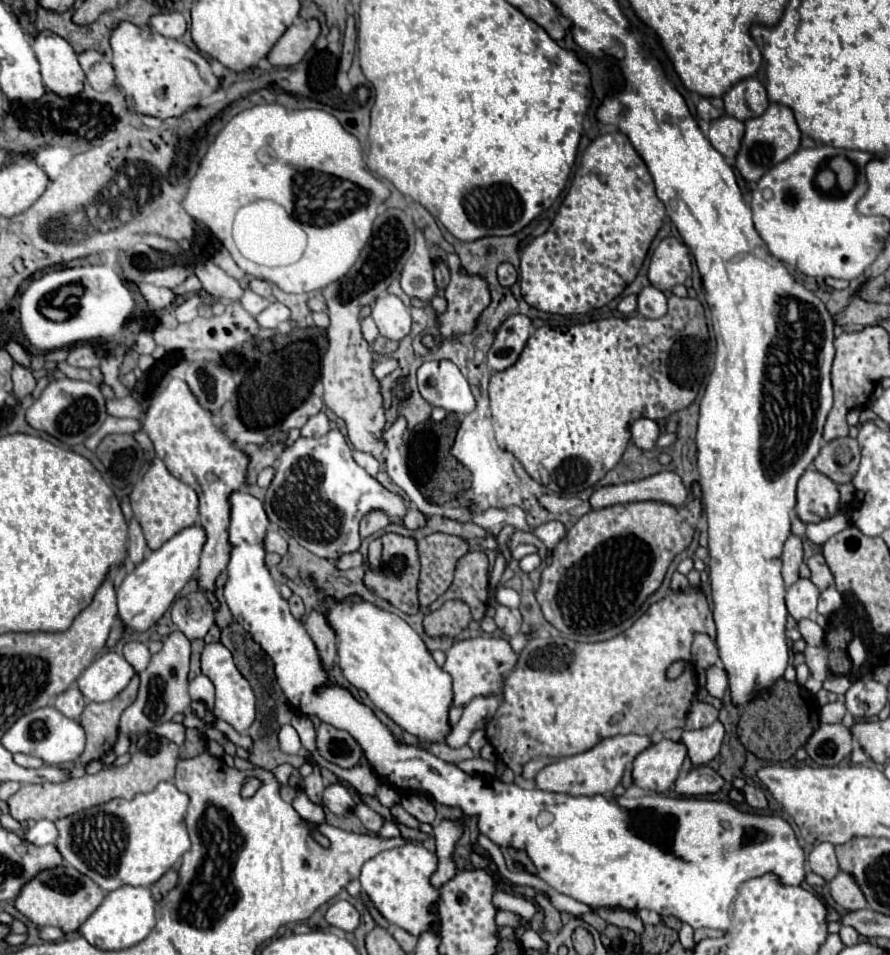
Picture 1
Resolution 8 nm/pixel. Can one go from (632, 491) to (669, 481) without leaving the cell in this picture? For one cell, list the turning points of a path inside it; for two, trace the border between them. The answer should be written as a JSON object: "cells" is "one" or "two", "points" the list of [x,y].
{"cells":"one","points":[[661,482]]}

